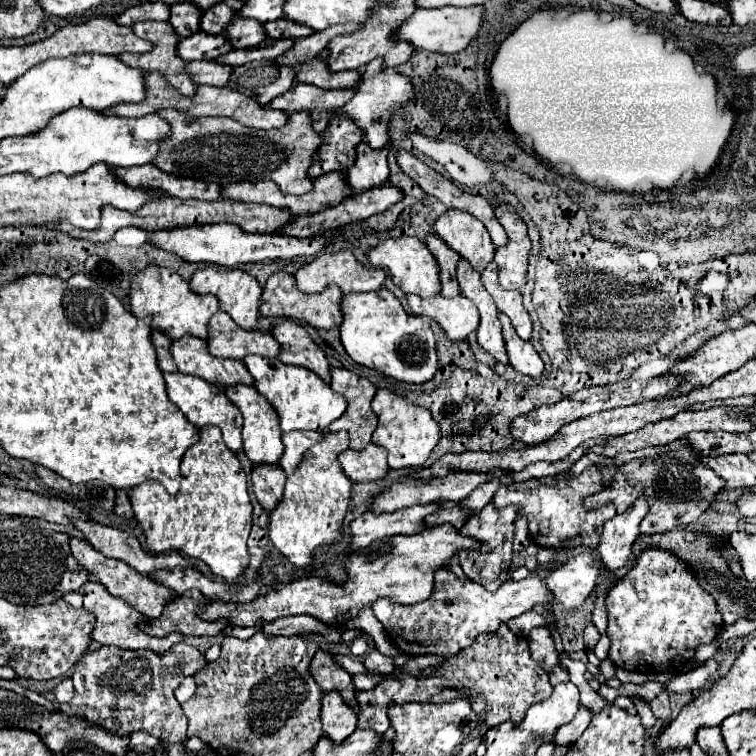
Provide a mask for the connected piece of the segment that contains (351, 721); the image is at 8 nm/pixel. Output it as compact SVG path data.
M329 691L323 695L321 723L325 737L333 743L341 743L345 737L349 737L349 733L357 729L357 715L349 705L345 705L343 697L337 691Z

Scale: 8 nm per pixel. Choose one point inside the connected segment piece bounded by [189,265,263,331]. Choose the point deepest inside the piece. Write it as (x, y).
(239, 294)

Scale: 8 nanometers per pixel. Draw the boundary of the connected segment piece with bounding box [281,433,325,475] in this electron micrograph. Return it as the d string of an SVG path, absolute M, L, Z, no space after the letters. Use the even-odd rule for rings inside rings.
M283 433L283 445L285 453L281 457L281 469L291 475L299 463L303 461L305 451L311 445L317 445L325 439L325 433Z

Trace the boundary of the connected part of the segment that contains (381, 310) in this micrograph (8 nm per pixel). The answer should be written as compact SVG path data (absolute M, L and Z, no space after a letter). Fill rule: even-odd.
M381 287L377 293L353 293L353 297L343 297L343 323L339 327L341 331L341 343L347 351L347 355L369 369L375 369L379 373L385 373L397 381L403 383L427 383L437 373L437 351L435 351L435 339L429 325L429 319L411 315L403 309L399 299L385 287Z

